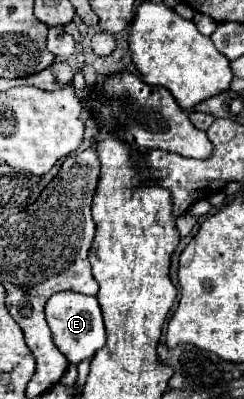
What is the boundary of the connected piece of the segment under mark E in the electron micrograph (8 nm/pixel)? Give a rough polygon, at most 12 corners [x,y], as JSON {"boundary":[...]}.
{"boundary":[[58,292],[46,304],[54,346],[70,364],[106,342],[94,296]]}

